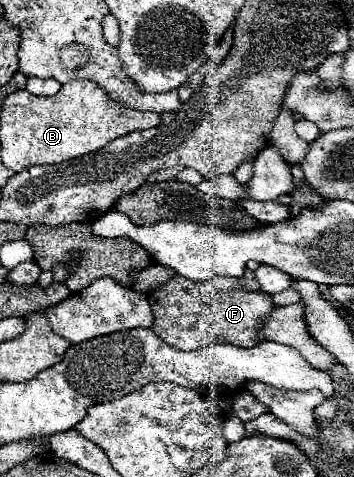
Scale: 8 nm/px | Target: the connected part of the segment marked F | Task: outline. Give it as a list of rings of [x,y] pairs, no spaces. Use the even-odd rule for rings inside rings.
[[[180,275],[160,289],[146,293],[154,311],[152,331],[180,351],[194,351],[208,343],[230,343],[252,347],[260,343],[260,329],[272,315],[272,297],[262,291],[246,291],[236,277],[214,277],[210,281],[190,281]]]

